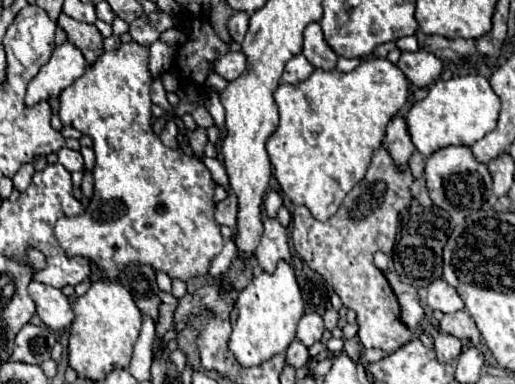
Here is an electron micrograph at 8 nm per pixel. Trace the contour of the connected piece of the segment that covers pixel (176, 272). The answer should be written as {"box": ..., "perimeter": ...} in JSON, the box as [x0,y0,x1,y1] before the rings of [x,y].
{"box":[54,43,224,281],"perimeter":[[[122,43],[120,49],[116,51],[106,51],[92,67],[86,69],[86,73],[76,79],[70,87],[66,87],[66,91],[62,91],[60,95],[60,119],[62,119],[62,125],[64,127],[74,127],[78,129],[80,133],[92,137],[94,141],[94,153],[96,153],[96,167],[94,167],[94,197],[92,201],[86,205],[86,211],[82,217],[64,217],[64,219],[58,219],[56,227],[54,227],[54,233],[56,233],[56,239],[58,243],[62,245],[62,249],[68,253],[68,255],[82,255],[90,261],[94,261],[102,271],[104,271],[104,277],[108,279],[116,279],[118,273],[124,269],[124,265],[132,265],[132,263],[146,263],[146,265],[152,265],[156,271],[166,271],[170,277],[176,277],[176,279],[182,279],[182,281],[188,281],[192,275],[206,275],[208,269],[210,269],[210,261],[218,255],[218,251],[222,251],[222,245],[224,245],[224,239],[220,235],[220,225],[214,223],[214,187],[216,183],[212,181],[210,177],[210,171],[204,167],[204,163],[196,157],[188,157],[184,155],[182,149],[168,149],[166,145],[162,145],[160,137],[152,131],[152,121],[150,121],[150,107],[152,107],[152,101],[150,101],[150,85],[152,85],[152,75],[148,71],[148,47],[142,47],[138,43]]]}

